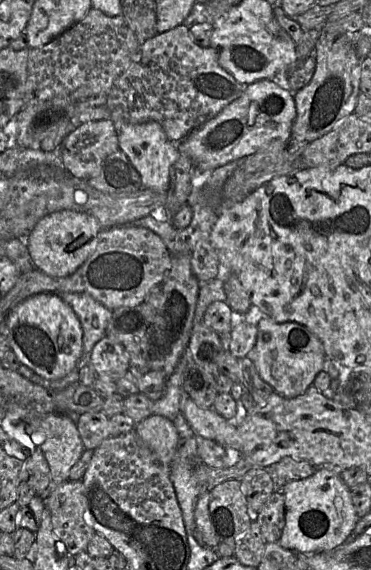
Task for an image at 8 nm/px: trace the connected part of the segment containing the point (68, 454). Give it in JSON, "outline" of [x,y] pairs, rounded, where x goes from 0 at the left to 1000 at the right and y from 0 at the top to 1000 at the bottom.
{"outline":[[[167,725],[65,740],[67,754],[105,784],[135,821],[132,863],[186,842],[186,828],[229,791],[199,739]]]}

